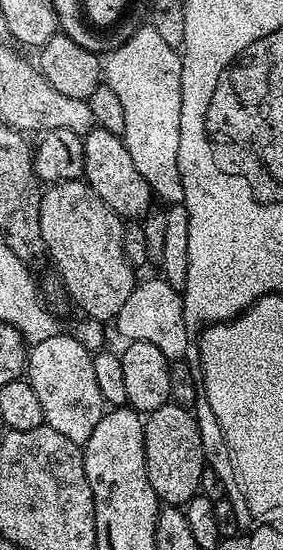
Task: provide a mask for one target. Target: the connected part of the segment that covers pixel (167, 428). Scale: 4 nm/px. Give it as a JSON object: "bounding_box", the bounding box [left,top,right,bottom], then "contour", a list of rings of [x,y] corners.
{"bounding_box":[144,401,208,505],"contour":[[[171,401],[149,412],[144,419],[144,457],[148,481],[163,504],[185,505],[193,495],[199,494],[202,474],[208,468],[193,410]]]}

